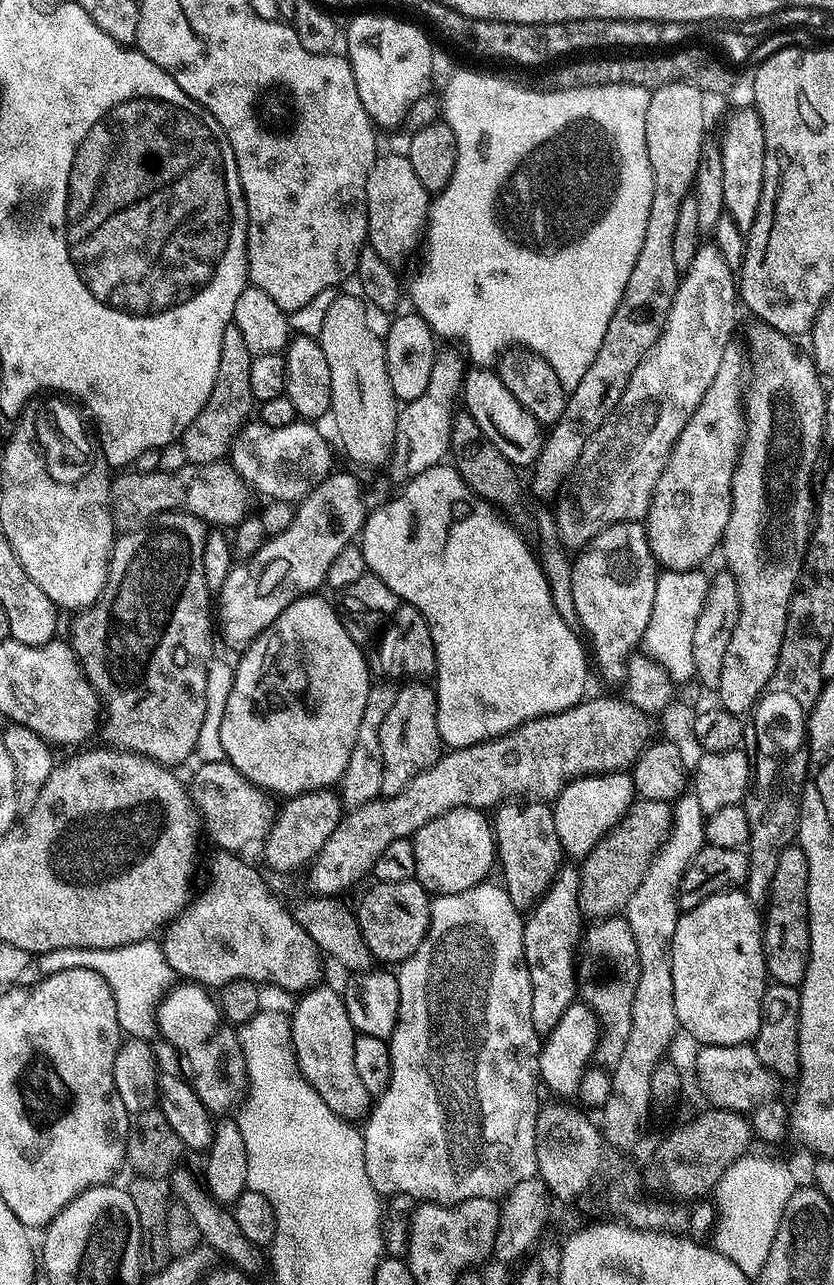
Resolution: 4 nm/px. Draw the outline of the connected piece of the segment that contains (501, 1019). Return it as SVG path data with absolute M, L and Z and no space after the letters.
M485 882L470 890L445 896L433 895L429 910L429 928L421 945L395 969L398 978L398 1018L388 1040L392 1059L390 1086L375 1101L362 1128L366 1174L374 1182L374 1190L381 1197L410 1194L417 1202L430 1204L457 1204L470 1198L496 1200L507 1196L518 1182L526 1182L537 1175L536 1124L540 1121L542 1103L536 1093L541 1083L540 1049L542 1036L530 1022L530 974L524 957L524 922L521 909L510 902L510 894L499 883Z

